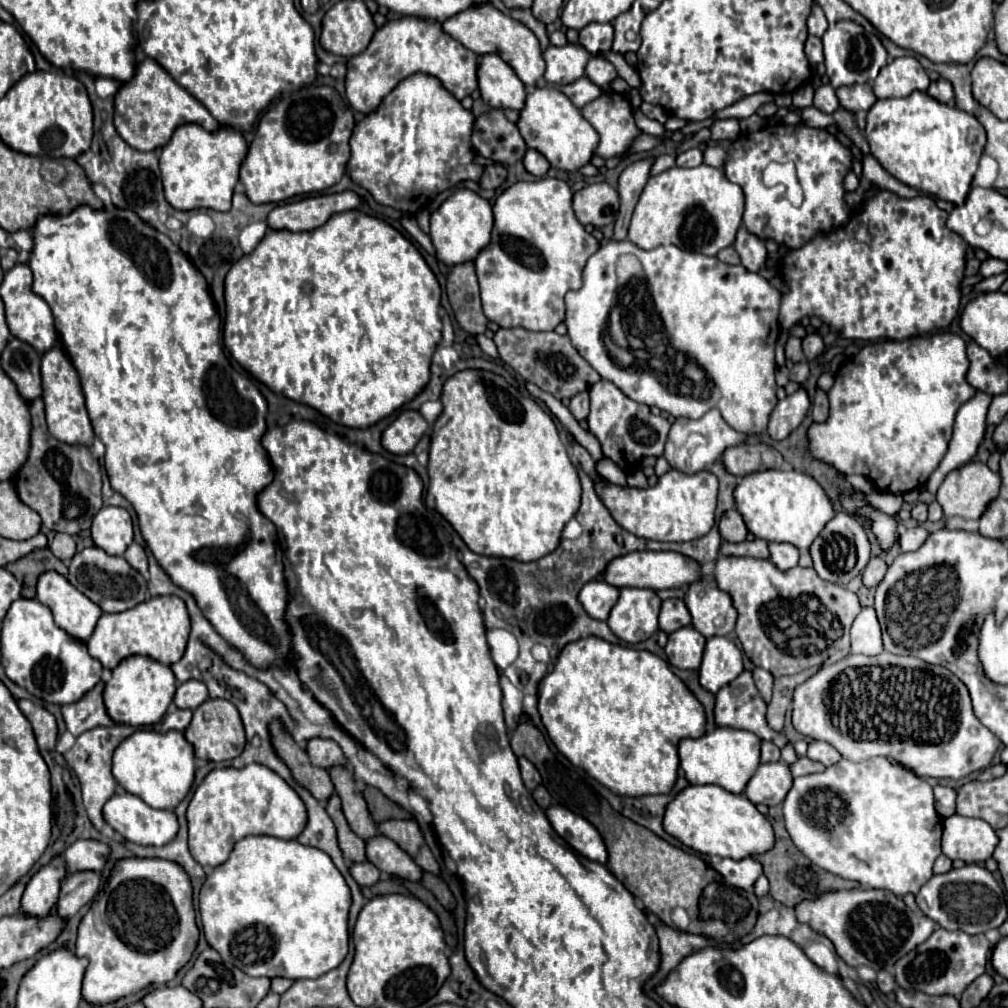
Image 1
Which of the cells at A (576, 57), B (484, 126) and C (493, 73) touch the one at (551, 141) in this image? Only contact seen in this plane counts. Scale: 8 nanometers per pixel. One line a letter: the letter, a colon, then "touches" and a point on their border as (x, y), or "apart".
A: touches (551, 85)
B: touches (521, 136)
C: touches (524, 101)

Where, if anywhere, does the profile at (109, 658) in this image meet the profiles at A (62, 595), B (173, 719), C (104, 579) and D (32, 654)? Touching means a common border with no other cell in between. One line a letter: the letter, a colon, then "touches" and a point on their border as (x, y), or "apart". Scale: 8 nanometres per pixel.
A: touches (94, 627)
B: apart
C: touches (126, 609)
D: touches (93, 656)

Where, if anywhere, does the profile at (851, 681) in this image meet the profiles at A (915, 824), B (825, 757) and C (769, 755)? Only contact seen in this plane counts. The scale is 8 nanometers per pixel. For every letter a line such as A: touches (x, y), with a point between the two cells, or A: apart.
A: touches (889, 759)
B: touches (830, 744)
C: apart

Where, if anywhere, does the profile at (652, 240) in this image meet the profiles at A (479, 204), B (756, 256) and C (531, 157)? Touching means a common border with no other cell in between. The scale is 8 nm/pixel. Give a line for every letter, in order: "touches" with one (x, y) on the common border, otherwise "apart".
A: apart
B: touches (736, 235)
C: apart

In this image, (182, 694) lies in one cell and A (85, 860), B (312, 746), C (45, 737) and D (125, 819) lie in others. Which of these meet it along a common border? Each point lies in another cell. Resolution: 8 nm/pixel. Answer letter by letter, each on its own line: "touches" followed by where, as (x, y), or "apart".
A: apart
B: apart
C: apart
D: apart

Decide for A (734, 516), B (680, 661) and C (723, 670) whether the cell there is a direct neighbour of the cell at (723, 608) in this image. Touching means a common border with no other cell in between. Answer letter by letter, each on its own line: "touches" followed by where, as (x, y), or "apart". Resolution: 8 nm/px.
A: apart
B: touches (698, 631)
C: touches (718, 635)

